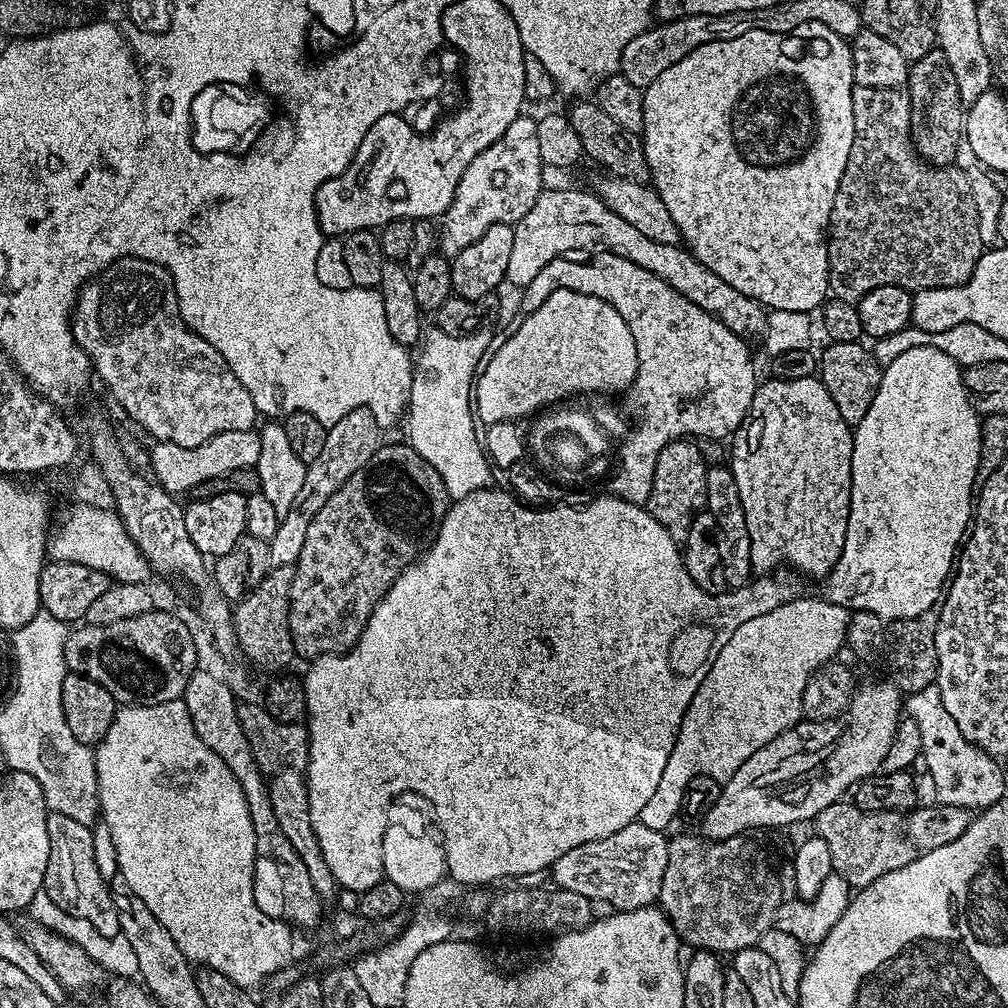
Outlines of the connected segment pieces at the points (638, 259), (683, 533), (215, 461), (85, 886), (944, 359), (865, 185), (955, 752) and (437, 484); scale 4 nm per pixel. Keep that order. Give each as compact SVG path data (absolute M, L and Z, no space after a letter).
M552 188L541 191L539 198L526 210L526 214L514 225L514 247L510 253L510 263L506 265L506 280L517 290L528 287L534 278L538 278L538 270L561 254L572 254L576 247L588 248L591 244L601 244L601 249L612 252L615 256L626 258L642 270L650 270L662 278L682 298L690 298L694 306L706 310L722 326L734 330L734 334L745 338L759 337L768 327L768 312L760 301L734 290L734 286L726 286L714 270L706 270L692 253L677 244L654 242L654 238L646 238L646 234L634 230L630 222L618 218L600 200L595 191L583 192L580 188Z
M688 438L672 440L658 454L654 466L652 489L646 505L648 513L658 521L678 542L688 536L692 521L706 508L706 474L710 467L700 453L699 443Z
M252 428L226 430L226 434L214 434L202 446L178 446L165 440L153 443L152 472L155 483L173 494L188 494L192 487L212 478L222 478L232 470L255 468L260 453L260 435Z
M57 812L48 813L46 834L50 834L50 862L46 862L43 892L62 910L90 922L103 936L120 935L118 914L112 905L109 881L98 874L94 862L94 838L89 825L74 822Z
M911 348L906 350L894 362L883 365L880 374L878 394L874 394L874 402L870 402L870 410L866 410L866 418L855 425L852 433L852 450L854 453L854 468L857 473L864 472L865 484L857 483L854 488L854 507L850 517L850 523L846 530L846 542L834 570L826 578L828 592L826 599L835 604L842 605L852 612L869 611L872 604L884 604L884 607L876 606L875 613L879 619L892 621L911 617L911 610L906 609L912 605L916 610L925 608L935 609L950 577L954 572L954 561L958 556L958 549L965 539L970 528L970 521L974 516L974 489L978 484L976 471L980 461L980 425L981 417L978 415L969 395L968 387L964 385L964 374L961 365L950 358L950 354L942 354L942 350L933 348Z
M856 84L852 90L854 102L854 146L850 146L850 158L846 162L846 170L842 174L842 182L838 182L838 190L834 194L834 206L828 219L828 290L837 300L858 302L867 292L880 284L902 286L909 290L917 288L949 288L955 284L965 284L972 278L974 266L978 266L980 255L986 250L982 242L982 234L978 230L978 206L974 206L974 190L970 190L970 178L967 171L957 166L937 166L928 163L918 153L912 142L912 100L904 88L875 88Z
M935 684L907 697L906 716L918 726L922 760L928 763L932 788L937 796L935 799L939 803L983 810L1005 799L1004 772L1000 769L1003 767L980 748L975 748L969 740L962 738L962 730L958 730L958 722L950 718L946 706L942 706L942 694Z
M385 443L362 470L350 474L326 506L314 514L314 522L310 522L306 530L302 554L296 559L288 603L288 621L296 656L305 656L305 661L311 662L318 656L343 654L352 648L364 633L376 603L436 539L440 521L449 507L450 497L442 478L438 478L433 468L407 443Z

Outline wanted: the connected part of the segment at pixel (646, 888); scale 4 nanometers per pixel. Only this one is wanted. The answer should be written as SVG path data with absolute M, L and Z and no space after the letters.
M639 822L622 826L618 834L610 838L598 838L582 846L574 846L562 854L550 869L555 887L574 890L586 899L609 904L609 909L629 912L641 907L642 902L657 899L663 872L666 870L669 837L664 832L650 830Z

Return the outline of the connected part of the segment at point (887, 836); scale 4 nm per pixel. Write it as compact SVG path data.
M844 803L831 804L819 812L814 821L814 832L830 846L833 873L841 876L849 889L870 886L870 882L882 878L882 874L890 874L890 870L898 870L916 859L918 852L906 835L901 813L863 812L855 803Z

